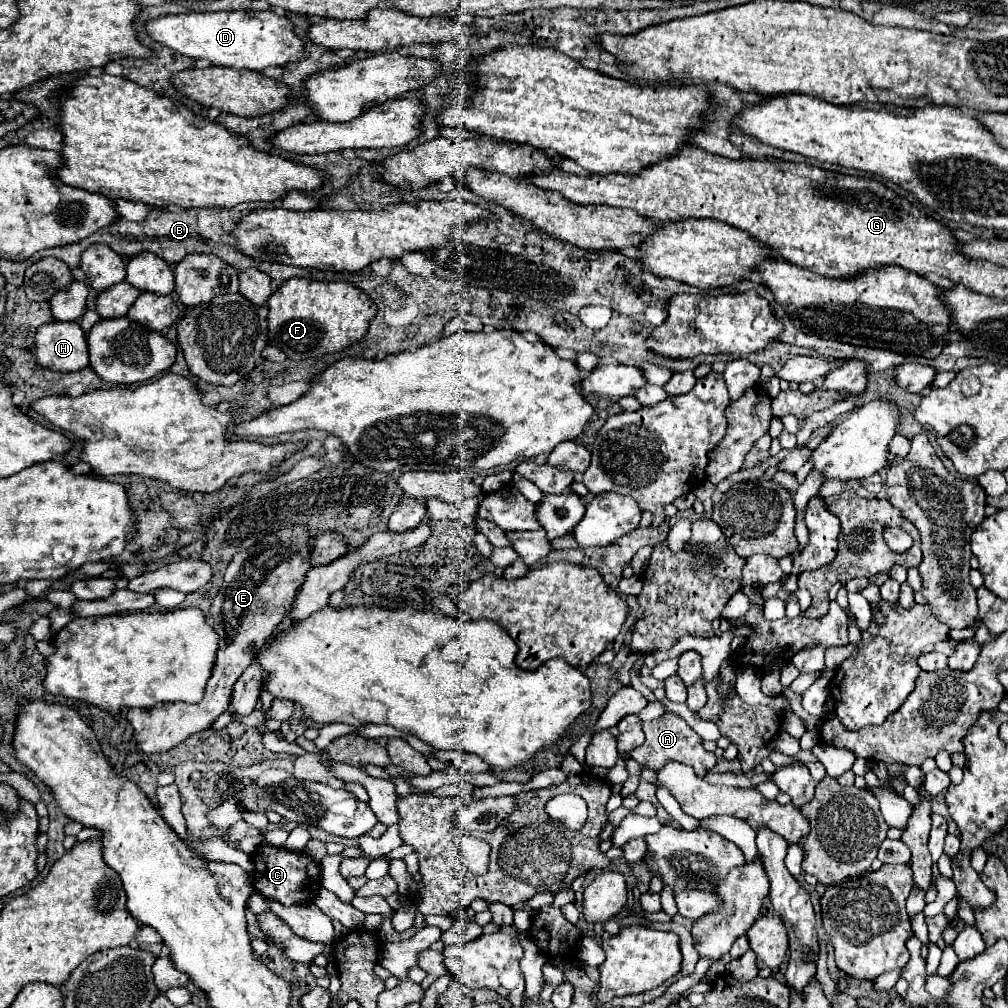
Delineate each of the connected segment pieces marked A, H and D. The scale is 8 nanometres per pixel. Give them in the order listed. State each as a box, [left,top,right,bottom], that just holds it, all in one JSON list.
[[630,712,716,776],[36,322,88,372],[146,10,304,72]]

